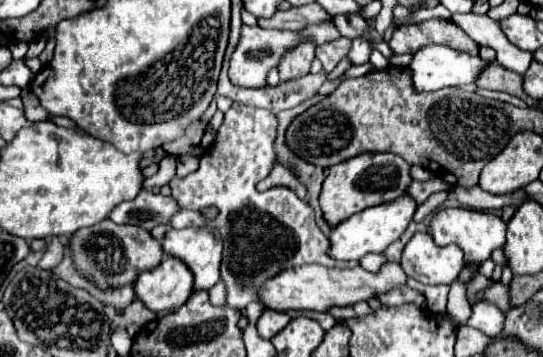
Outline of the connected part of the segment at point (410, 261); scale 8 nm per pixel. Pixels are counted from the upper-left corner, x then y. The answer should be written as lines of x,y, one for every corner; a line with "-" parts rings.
416,232
402,250
402,268
422,284
450,284
464,264
464,254
450,244
440,248
428,232

